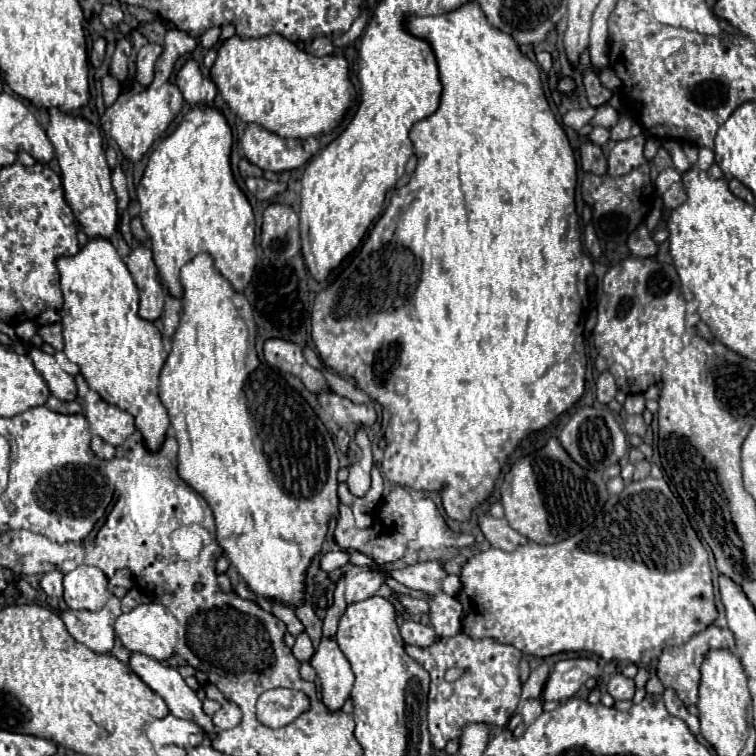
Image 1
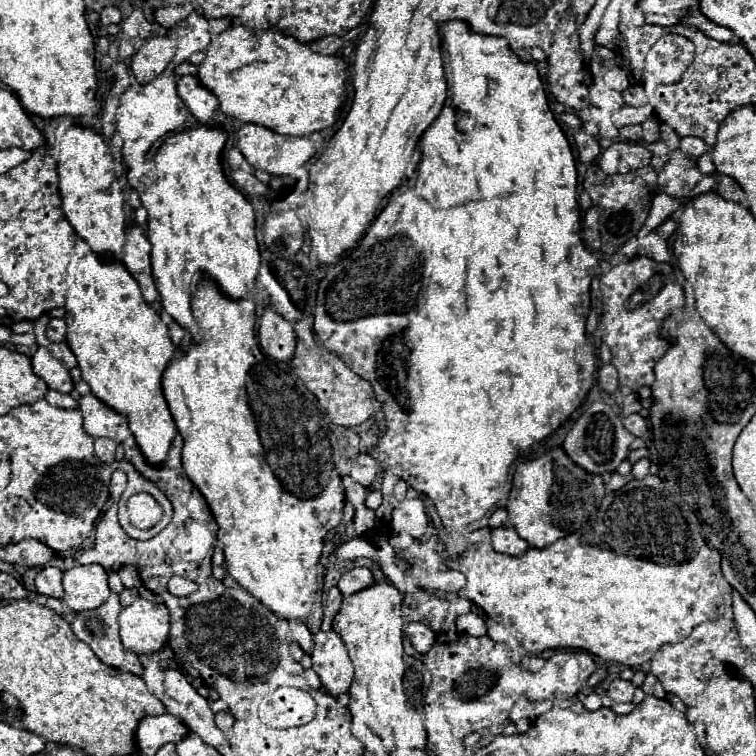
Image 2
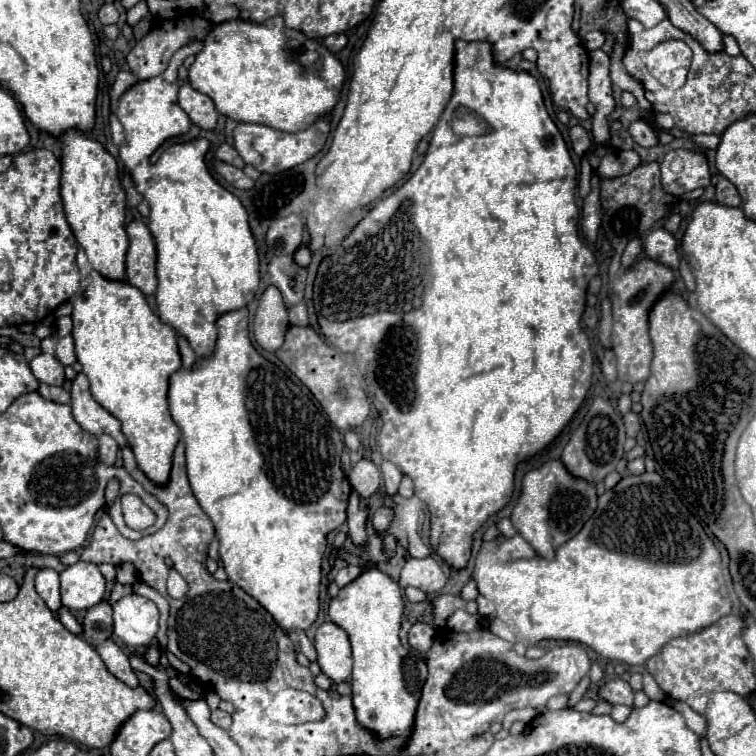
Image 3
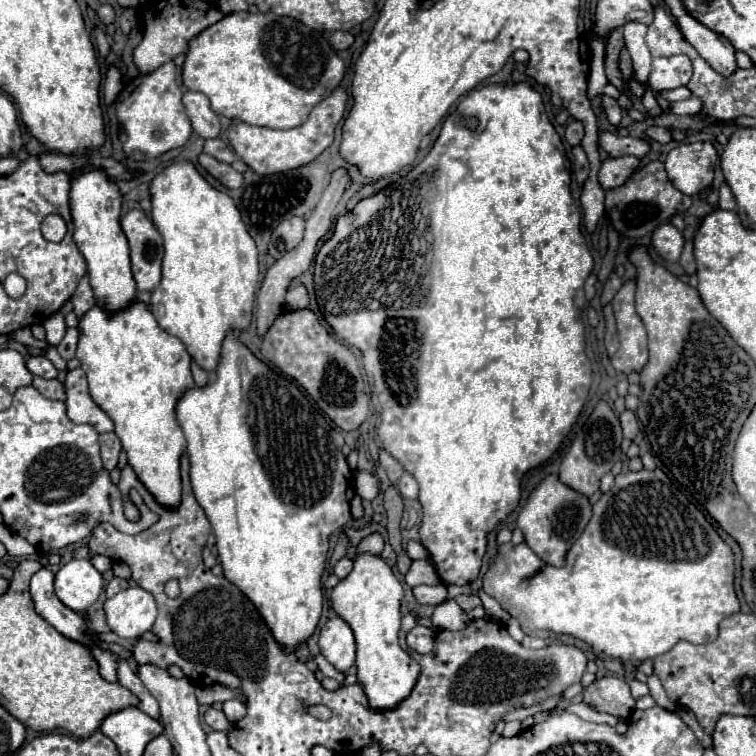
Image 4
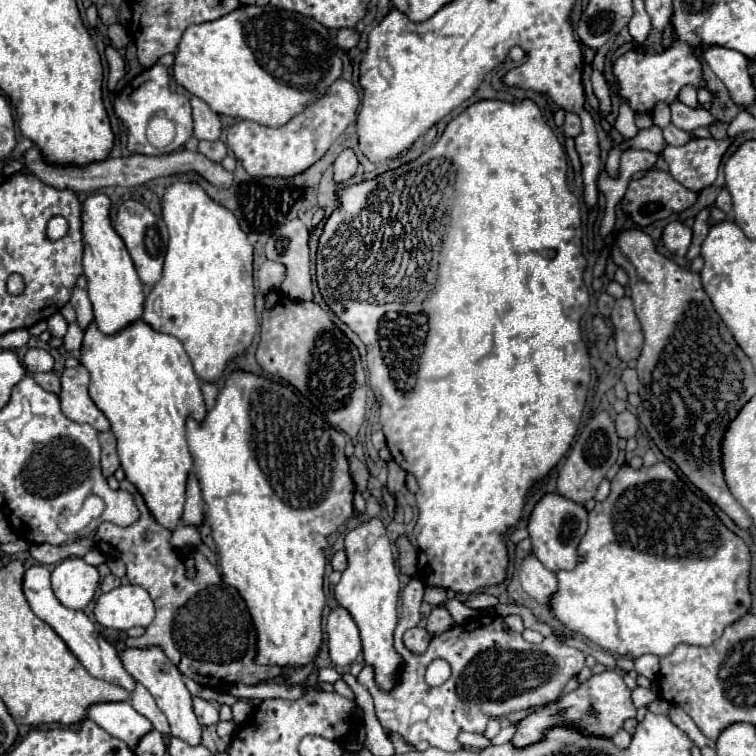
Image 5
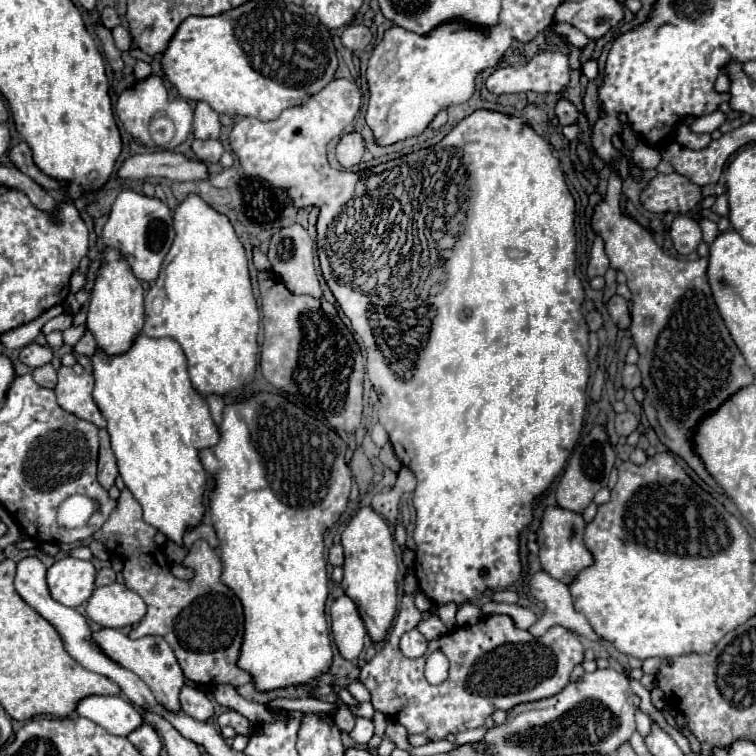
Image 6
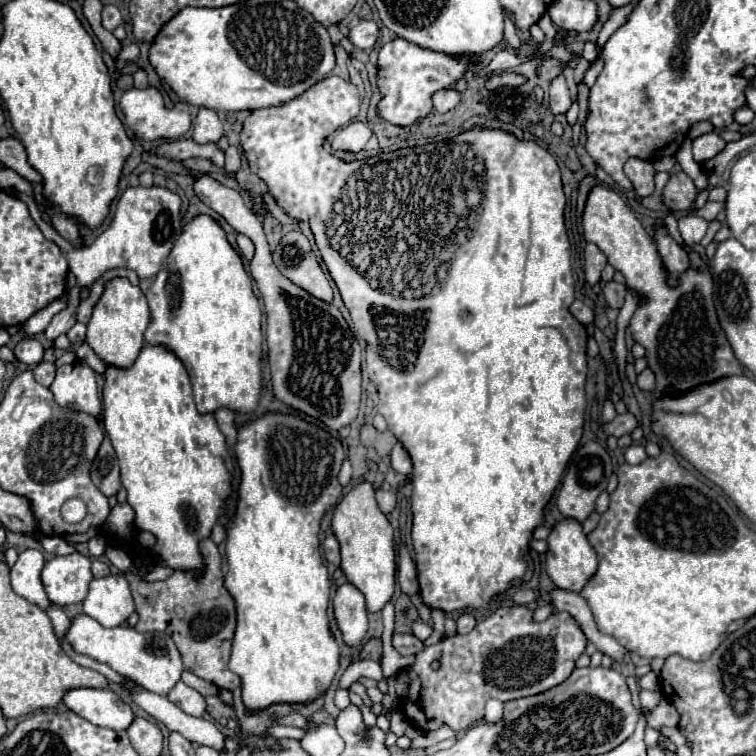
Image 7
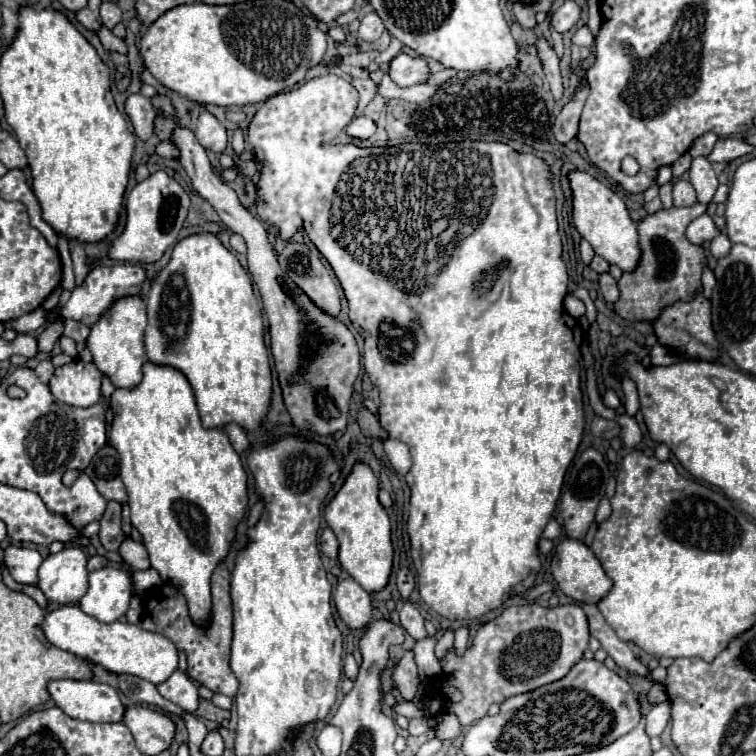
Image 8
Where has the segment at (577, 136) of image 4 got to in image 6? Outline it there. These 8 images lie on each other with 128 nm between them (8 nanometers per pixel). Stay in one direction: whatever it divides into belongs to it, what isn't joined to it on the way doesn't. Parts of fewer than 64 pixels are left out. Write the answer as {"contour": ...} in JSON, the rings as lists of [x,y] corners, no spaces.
{"contour":[[[560,98],[558,102],[556,102],[556,116],[558,116],[558,120],[560,120],[560,124],[572,124],[572,122],[576,122],[576,118],[578,118],[578,110],[576,110],[576,106],[570,102],[570,100],[566,100],[566,98]]]}

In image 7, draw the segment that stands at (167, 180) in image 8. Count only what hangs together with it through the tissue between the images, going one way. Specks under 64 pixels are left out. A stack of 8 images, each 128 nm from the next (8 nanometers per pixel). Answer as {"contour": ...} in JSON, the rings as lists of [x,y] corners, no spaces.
{"contour":[[[162,186],[128,188],[118,200],[116,214],[114,214],[110,228],[104,234],[100,234],[92,246],[84,246],[84,248],[72,248],[72,244],[68,244],[50,224],[46,224],[36,208],[36,202],[32,196],[22,196],[22,200],[26,202],[26,206],[28,206],[34,222],[42,230],[42,234],[48,240],[52,240],[54,244],[58,244],[58,248],[62,250],[62,254],[66,256],[66,260],[70,264],[70,272],[78,278],[78,284],[68,292],[68,308],[62,310],[60,314],[56,314],[44,332],[48,340],[54,340],[56,336],[68,332],[76,324],[74,316],[76,316],[76,304],[80,302],[80,288],[82,286],[90,286],[92,280],[100,278],[110,268],[130,268],[140,278],[156,276],[164,258],[170,254],[176,238],[182,232],[182,216],[180,216],[182,200],[176,192],[162,188]]]}

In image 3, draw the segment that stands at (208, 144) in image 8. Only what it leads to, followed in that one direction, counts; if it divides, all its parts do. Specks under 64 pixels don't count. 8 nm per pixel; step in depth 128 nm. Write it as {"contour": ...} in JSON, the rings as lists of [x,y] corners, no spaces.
{"contour":[[[184,84],[178,92],[178,102],[180,102],[182,110],[190,116],[190,120],[198,128],[202,128],[202,130],[214,130],[216,128],[218,112],[214,108],[214,102],[206,94],[194,90],[190,84]]]}

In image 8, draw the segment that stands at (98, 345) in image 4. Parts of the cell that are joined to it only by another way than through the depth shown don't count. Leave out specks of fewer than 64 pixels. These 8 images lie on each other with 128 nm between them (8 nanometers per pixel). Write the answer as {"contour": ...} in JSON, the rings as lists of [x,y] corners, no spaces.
{"contour":[[[146,362],[144,378],[134,390],[114,390],[112,410],[114,424],[110,428],[110,442],[120,454],[120,478],[130,498],[132,526],[142,534],[142,544],[150,554],[152,568],[158,570],[164,582],[170,582],[184,594],[192,622],[206,628],[212,620],[212,572],[228,556],[236,540],[236,528],[248,508],[248,474],[242,460],[224,430],[202,428],[194,392],[186,376],[170,366]]]}

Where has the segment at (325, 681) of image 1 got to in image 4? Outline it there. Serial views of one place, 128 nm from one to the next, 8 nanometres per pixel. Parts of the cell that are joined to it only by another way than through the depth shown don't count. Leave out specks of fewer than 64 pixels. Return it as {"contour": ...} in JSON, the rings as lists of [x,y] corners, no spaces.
{"contour":[[[332,616],[320,630],[320,652],[340,672],[348,672],[356,660],[356,640],[352,628],[340,618]]]}

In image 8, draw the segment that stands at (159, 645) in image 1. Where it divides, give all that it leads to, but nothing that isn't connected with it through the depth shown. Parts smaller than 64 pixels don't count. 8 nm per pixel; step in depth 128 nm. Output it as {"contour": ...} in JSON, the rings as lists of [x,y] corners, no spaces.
{"contour":[[[100,568],[90,574],[90,588],[80,600],[80,608],[100,622],[120,620],[132,598],[132,582],[120,568]]]}

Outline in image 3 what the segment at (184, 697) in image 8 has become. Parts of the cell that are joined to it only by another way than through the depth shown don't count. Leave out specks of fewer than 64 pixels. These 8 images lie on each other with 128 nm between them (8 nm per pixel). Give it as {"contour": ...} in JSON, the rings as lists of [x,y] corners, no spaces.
{"contour":[[[212,710],[212,722],[216,726],[220,726],[222,730],[228,730],[230,724],[232,724],[232,716],[226,714],[226,712],[222,712],[222,710]]]}

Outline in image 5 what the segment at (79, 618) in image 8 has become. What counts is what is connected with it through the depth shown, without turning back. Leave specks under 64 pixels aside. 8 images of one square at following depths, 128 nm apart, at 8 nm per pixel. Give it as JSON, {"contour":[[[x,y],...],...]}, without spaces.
{"contour":[[[148,646],[148,648],[124,648],[118,652],[122,664],[126,670],[142,684],[146,690],[154,696],[158,708],[166,714],[168,724],[172,728],[172,734],[188,744],[200,744],[200,724],[192,712],[192,694],[182,682],[180,670],[168,660],[164,650],[160,646]]]}

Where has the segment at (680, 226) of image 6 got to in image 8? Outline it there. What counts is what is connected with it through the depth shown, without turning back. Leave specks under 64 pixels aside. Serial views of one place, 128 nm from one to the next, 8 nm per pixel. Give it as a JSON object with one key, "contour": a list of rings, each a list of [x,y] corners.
{"contour":[[[702,214],[700,218],[696,218],[694,222],[690,222],[686,236],[692,244],[704,244],[710,242],[714,236],[718,236],[722,230],[714,224],[714,220],[708,214]]]}

